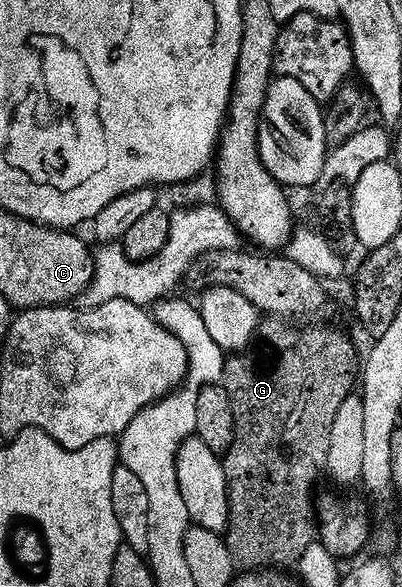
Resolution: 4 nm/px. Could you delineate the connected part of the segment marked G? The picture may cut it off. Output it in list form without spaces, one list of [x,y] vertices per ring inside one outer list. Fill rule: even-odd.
[[[280,319],[262,320],[259,326],[259,336],[248,351],[233,355],[225,362],[223,385],[229,390],[231,403],[234,405],[235,435],[234,443],[223,455],[225,474],[229,484],[229,528],[227,540],[233,556],[233,564],[241,571],[285,571],[288,565],[296,566],[309,547],[315,544],[319,537],[317,527],[317,506],[313,492],[326,476],[331,455],[331,434],[335,428],[335,419],[339,415],[339,407],[351,396],[354,396],[355,386],[359,381],[359,357],[353,341],[345,333],[337,329],[313,329],[317,327],[298,327],[296,324]]]

